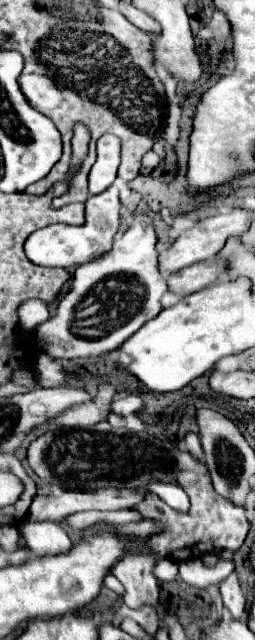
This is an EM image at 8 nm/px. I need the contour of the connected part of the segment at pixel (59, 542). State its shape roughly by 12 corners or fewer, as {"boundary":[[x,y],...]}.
{"boundary":[[58,522],[20,526],[34,556],[64,554],[72,542]]}

